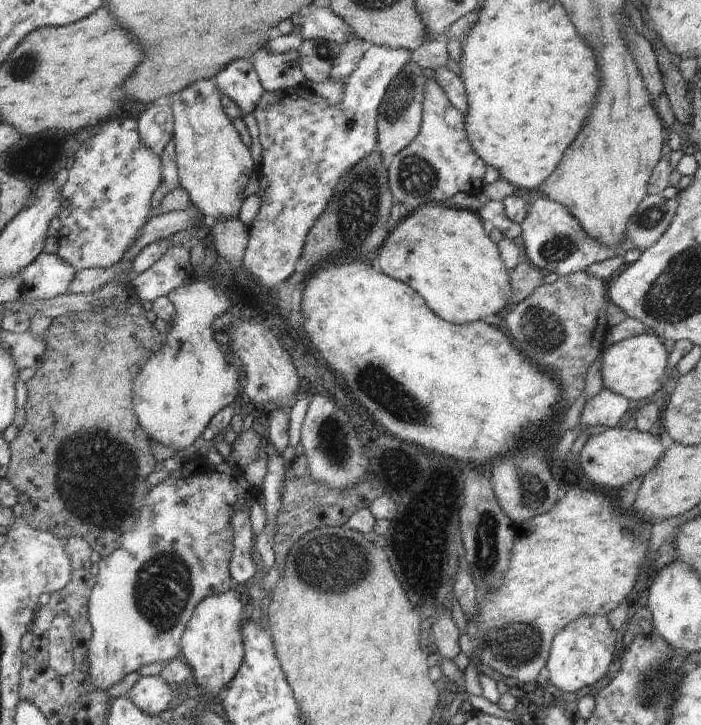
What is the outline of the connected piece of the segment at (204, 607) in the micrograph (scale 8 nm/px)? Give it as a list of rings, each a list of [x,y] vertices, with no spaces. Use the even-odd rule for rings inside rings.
[[[239,585],[222,594],[206,597],[196,605],[187,627],[184,629],[180,641],[180,654],[186,658],[193,671],[194,683],[210,696],[218,696],[222,688],[226,688],[236,676],[242,664],[245,648],[241,634],[242,610],[244,604],[240,602]]]

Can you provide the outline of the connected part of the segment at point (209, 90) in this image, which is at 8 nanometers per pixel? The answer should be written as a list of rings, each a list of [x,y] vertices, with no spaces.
[[[202,79],[181,90],[180,99],[170,103],[179,184],[188,192],[191,204],[216,222],[238,219],[245,200],[242,193],[255,167],[249,148],[224,112],[221,93],[213,80]]]

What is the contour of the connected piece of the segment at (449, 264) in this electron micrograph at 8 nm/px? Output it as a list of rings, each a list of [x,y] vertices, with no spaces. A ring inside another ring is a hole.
[[[431,202],[418,208],[412,216],[408,216],[404,222],[398,224],[398,228],[385,238],[386,242],[377,250],[376,254],[379,258],[378,264],[380,264],[380,270],[390,278],[396,279],[397,281],[407,284],[410,288],[414,290],[427,302],[427,305],[445,321],[463,325],[466,323],[473,323],[476,321],[482,321],[482,317],[490,316],[490,314],[503,315],[511,306],[508,302],[508,297],[511,295],[511,284],[509,279],[509,271],[502,260],[499,253],[499,248],[497,244],[490,239],[490,235],[486,234],[484,231],[483,221],[480,216],[466,209],[460,209],[456,206],[451,206],[450,204],[442,204]]]

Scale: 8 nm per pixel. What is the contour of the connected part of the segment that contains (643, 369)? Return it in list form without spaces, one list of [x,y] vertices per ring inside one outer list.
[[[646,332],[638,336],[618,341],[602,351],[601,375],[603,386],[624,396],[629,401],[636,403],[644,398],[651,398],[653,394],[662,388],[662,380],[667,378],[666,361],[668,351],[664,347],[663,339],[657,337],[654,332]]]

